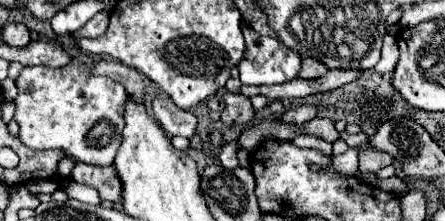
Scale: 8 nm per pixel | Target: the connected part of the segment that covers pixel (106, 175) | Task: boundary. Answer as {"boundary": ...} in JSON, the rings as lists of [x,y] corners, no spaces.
{"boundary":[[[75,162],[73,170],[71,170],[71,180],[97,188],[101,200],[111,200],[111,202],[119,202],[121,200],[121,196],[119,196],[121,182],[119,182],[117,172],[115,172],[113,166],[99,168],[99,166]]]}

